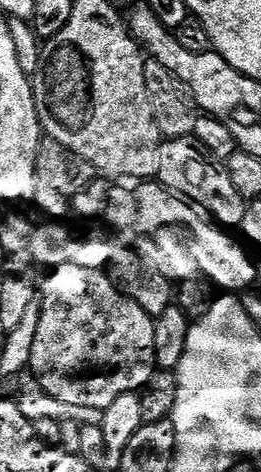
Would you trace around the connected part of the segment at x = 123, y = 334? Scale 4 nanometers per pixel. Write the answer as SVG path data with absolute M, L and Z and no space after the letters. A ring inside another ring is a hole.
M61 262L47 273L48 277L43 277L42 287L38 292L40 301L40 321L38 322L38 334L34 334L34 350L30 350L30 362L28 368L31 375L35 376L36 381L44 388L48 395L54 397L58 402L68 404L71 408L98 408L105 409L110 407L114 398L122 398L122 394L127 392L139 393L145 389L151 380L151 376L158 371L156 366L156 355L154 354L154 326L155 319L138 306L129 296L120 291L115 280L107 271L96 269L90 270L86 266L76 266L67 262Z

